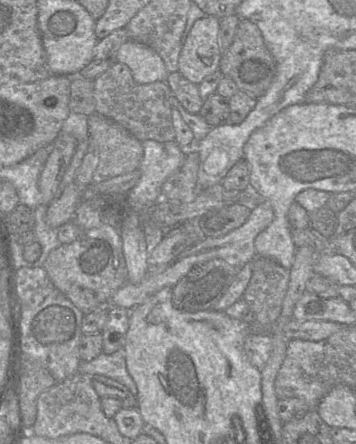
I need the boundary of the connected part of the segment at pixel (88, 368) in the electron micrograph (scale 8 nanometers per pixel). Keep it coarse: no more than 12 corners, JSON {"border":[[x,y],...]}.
{"border":[[123,349],[82,361],[77,372],[103,375],[125,385],[137,398]]}

